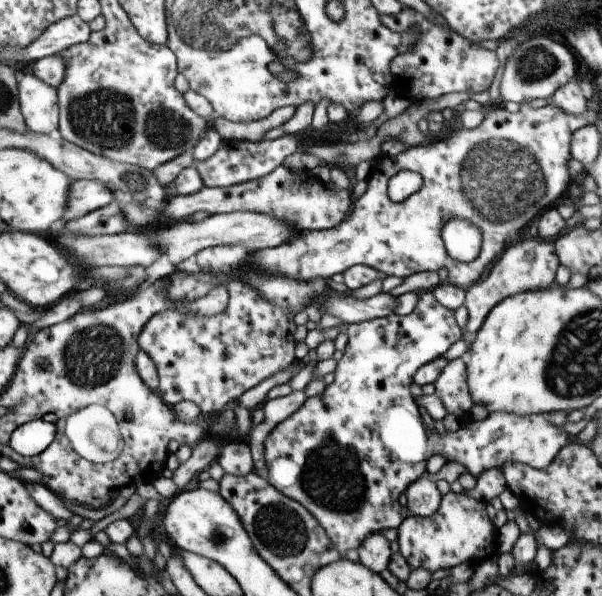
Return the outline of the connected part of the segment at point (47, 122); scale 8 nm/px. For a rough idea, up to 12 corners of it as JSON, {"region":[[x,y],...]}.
{"region":[[17,71],[19,104],[28,129],[56,135],[55,87]]}

